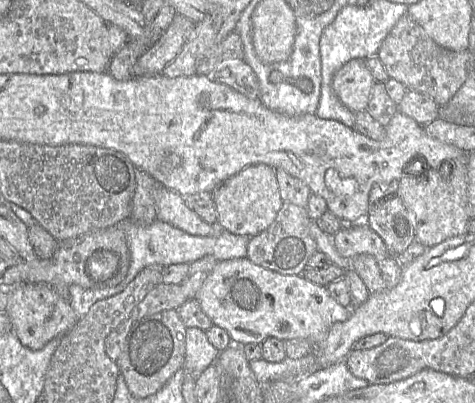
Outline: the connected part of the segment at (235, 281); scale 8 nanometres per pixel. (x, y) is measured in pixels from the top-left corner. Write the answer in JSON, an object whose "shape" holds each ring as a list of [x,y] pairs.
{"shape":[[[233,258],[218,261],[212,272],[202,283],[196,297],[203,312],[212,323],[225,329],[232,343],[261,344],[269,337],[283,341],[303,338],[318,347],[325,339],[330,328],[337,322],[346,321],[351,315],[351,308],[336,302],[327,287],[310,282],[301,275],[283,275],[256,265],[248,258]]]}

